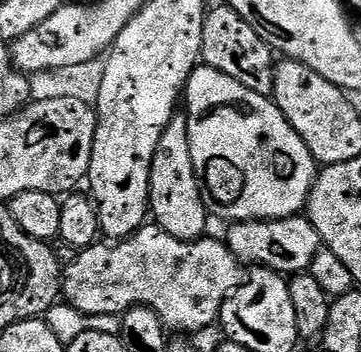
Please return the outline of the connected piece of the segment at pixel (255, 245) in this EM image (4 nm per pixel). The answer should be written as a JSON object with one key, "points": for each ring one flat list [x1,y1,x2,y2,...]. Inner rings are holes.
{"points":[[309,216,286,217,280,221,245,221,229,226,228,244,243,266,262,266,281,275,297,275,309,270,323,248,320,235]]}

